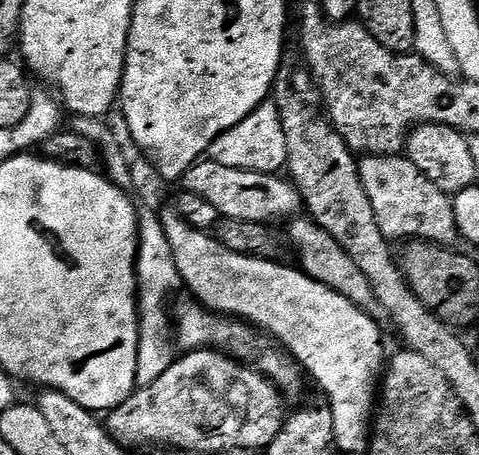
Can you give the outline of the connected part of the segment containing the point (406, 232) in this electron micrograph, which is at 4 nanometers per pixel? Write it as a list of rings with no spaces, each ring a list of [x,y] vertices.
[[[406,155],[364,156],[359,161],[359,174],[361,187],[365,187],[365,195],[369,195],[369,203],[373,205],[377,227],[381,227],[381,235],[385,235],[388,241],[403,243],[414,239],[450,246],[451,240],[459,237],[451,206],[452,198],[443,193],[437,183],[421,175],[421,171],[413,167]]]

